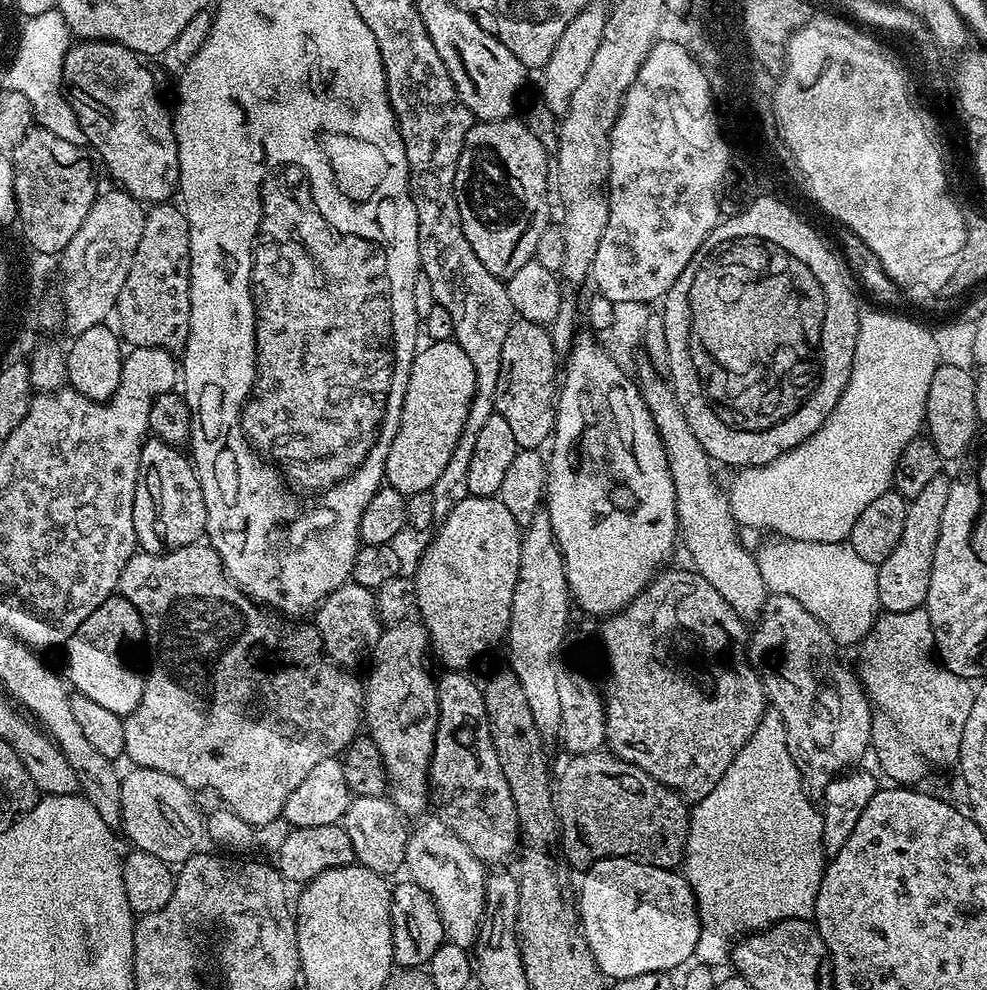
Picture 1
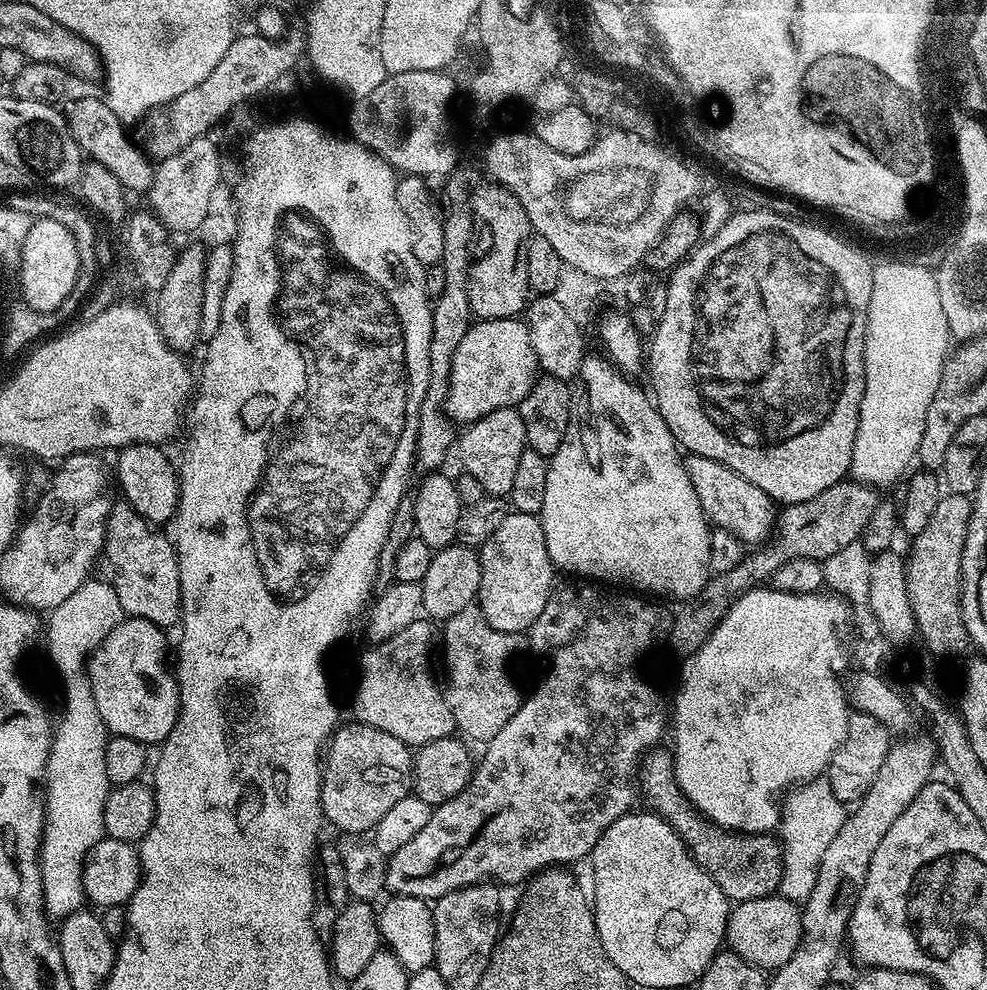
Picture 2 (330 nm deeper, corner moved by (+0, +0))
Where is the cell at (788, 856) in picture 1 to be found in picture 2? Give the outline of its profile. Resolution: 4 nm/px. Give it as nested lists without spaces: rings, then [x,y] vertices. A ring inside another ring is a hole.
[[[826,778],[811,780],[793,791],[787,800],[783,803],[782,819],[778,825],[784,854],[784,874],[780,877],[778,892],[787,900],[803,902],[807,900],[810,890],[814,890],[820,859],[822,854],[826,854],[826,846],[834,842],[834,834],[838,834],[844,825],[846,805],[834,798],[834,790],[830,790],[830,782]]]

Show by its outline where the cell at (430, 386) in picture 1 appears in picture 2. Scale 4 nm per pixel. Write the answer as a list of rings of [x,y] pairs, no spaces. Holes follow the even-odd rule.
[[[523,319],[511,320],[476,320],[469,327],[468,333],[458,344],[458,350],[452,359],[450,378],[448,379],[449,416],[457,425],[467,426],[475,420],[481,420],[486,414],[503,408],[516,408],[530,394],[538,379],[538,365],[534,346],[530,342],[530,330]]]

